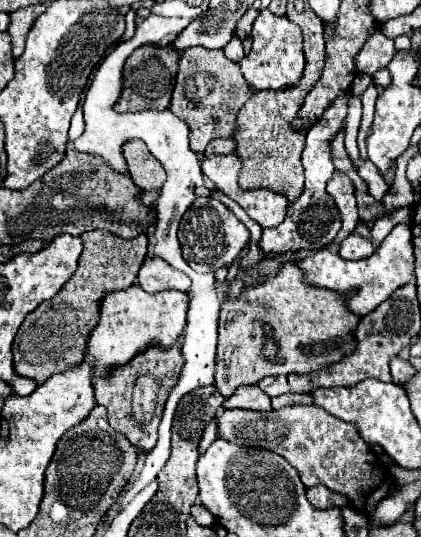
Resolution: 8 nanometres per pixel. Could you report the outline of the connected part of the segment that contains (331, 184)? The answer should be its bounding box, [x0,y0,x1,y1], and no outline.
[327,172,359,246]

